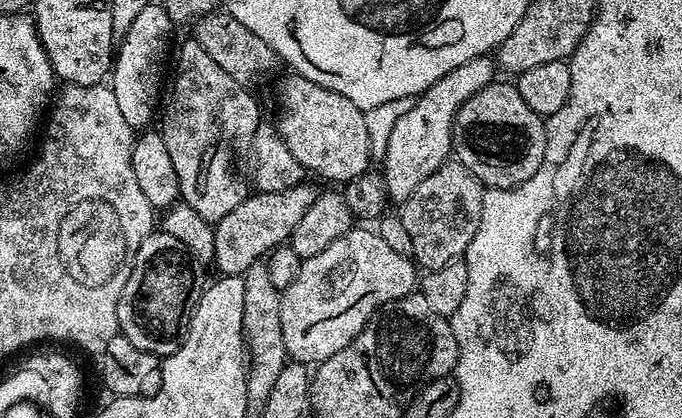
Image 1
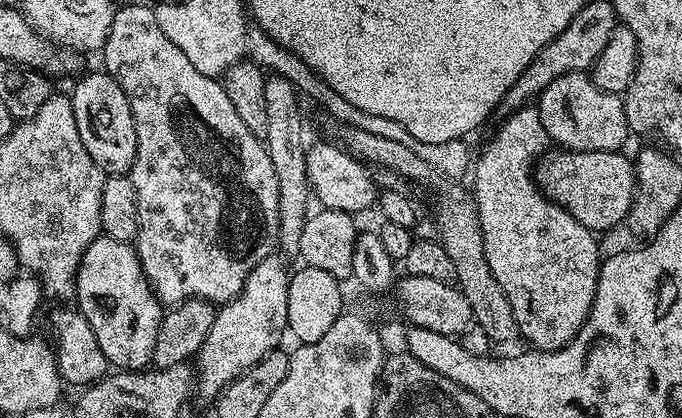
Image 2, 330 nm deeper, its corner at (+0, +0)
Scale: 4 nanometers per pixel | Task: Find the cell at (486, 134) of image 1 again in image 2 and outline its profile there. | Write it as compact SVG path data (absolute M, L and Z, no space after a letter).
M549 150L536 161L534 179L549 200L578 218L578 222L594 234L601 234L610 231L615 224L623 225L627 221L636 198L636 169L633 161L624 155L623 151Z

